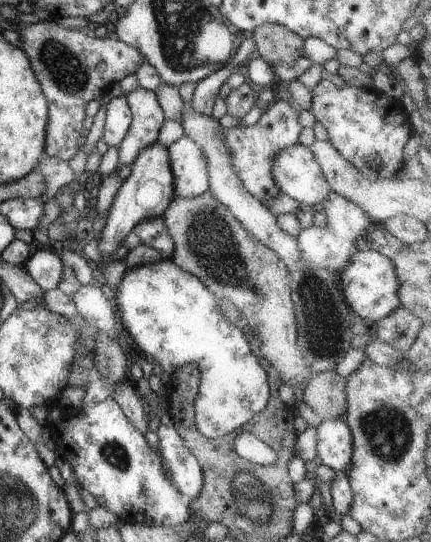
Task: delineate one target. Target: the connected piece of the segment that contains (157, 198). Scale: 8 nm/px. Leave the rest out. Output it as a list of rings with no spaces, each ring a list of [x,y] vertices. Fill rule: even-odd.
[[[152,143],[150,147],[138,153],[138,159],[132,163],[132,171],[123,181],[122,187],[116,193],[114,201],[106,217],[106,224],[98,237],[98,249],[104,263],[110,262],[110,255],[120,248],[122,241],[132,232],[144,217],[158,218],[168,210],[170,203],[175,199],[174,179],[169,165],[167,148],[160,143]]]

